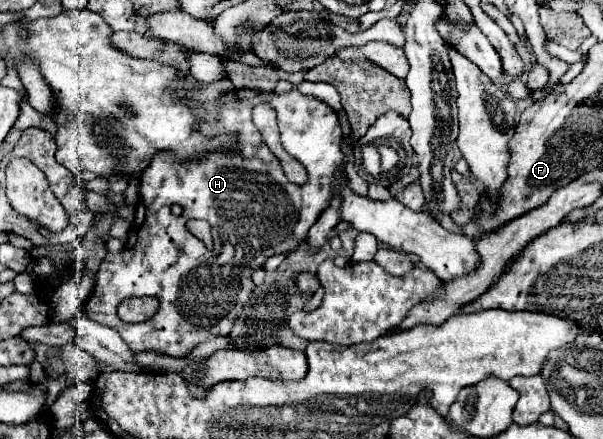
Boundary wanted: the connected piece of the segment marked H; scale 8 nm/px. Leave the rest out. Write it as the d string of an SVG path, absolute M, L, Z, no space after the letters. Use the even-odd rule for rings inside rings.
M293 87L289 93L281 93L281 95L277 95L277 93L265 93L265 91L255 91L255 89L235 89L235 91L231 91L229 95L223 97L223 107L221 107L221 113L219 113L219 115L209 115L209 113L205 113L203 109L197 109L195 115L201 119L199 131L201 131L203 135L213 137L213 135L221 135L221 133L227 133L227 131L237 131L237 133L239 133L239 145L237 145L235 151L231 151L233 155L237 155L237 161L193 161L193 163L183 163L183 165L179 165L179 163L175 163L175 161L171 159L171 155L159 153L159 155L151 161L151 165L143 171L143 175L141 175L139 203L137 203L137 207L135 207L135 219L133 219L133 223L131 223L131 227L129 227L129 233L127 233L127 237L129 237L129 239L127 239L127 245L123 247L121 253L109 253L109 255L103 259L103 263L101 263L101 267L99 267L99 273L97 273L97 287L95 287L95 293L93 293L93 297L89 299L89 303L87 303L87 317L93 319L93 321L97 321L97 323L101 323L101 325L107 325L107 327L119 331L121 337L123 337L123 341L129 345L129 349L131 349L133 353L137 353L137 351L155 351L155 353L165 353L165 355L171 355L171 357L185 357L185 355L191 353L191 349L193 349L195 345L199 345L199 343L203 343L203 341L209 341L209 339L215 339L215 337L229 335L229 331L231 331L235 319L237 319L239 313L243 311L241 307L247 305L247 301L249 301L249 297L251 297L251 293L253 293L253 289L255 289L255 285L253 285L253 281L251 281L251 273L253 273L255 269L261 269L267 257L277 255L277 253L295 251L295 249L299 247L299 243L303 243L303 241L307 239L307 231L315 225L315 221L319 219L321 211L323 211L323 209L327 207L327 203L329 203L331 185L333 185L333 173L335 173L335 169L339 167L339 163L341 163L339 145L341 145L343 133L341 133L341 125L339 125L337 113L335 113L325 101L321 101L321 99L317 99L317 97L311 97L311 95L299 93L297 87ZM263 101L275 105L277 121L279 121L279 133L281 133L281 139L283 139L283 141L281 141L281 143L283 143L283 149L285 149L287 153L291 153L291 157L295 157L297 161L301 161L301 163L305 165L307 173L309 173L309 181L307 181L305 185L295 185L295 183L291 183L291 181L285 177L279 159L271 153L271 149L265 145L265 141L261 139L259 131L255 129L255 125L253 125L253 121L251 121L251 111L253 111L253 107L255 107L257 103L263 103ZM175 201L185 209L185 215L179 215L179 217L177 217L177 215L171 213L171 203L175 203ZM187 219L205 219L205 221L211 223L211 227L213 227L213 229L211 229L211 235L213 235L213 247L211 247L211 249L207 249L207 247L203 245L203 241L197 239L191 231L187 231L187 227L185 227L185 221L187 221ZM223 245L227 247L227 251L225 251L225 269L211 269L209 263L215 261L215 259L219 257ZM147 295L155 295L155 297L159 297L159 301L161 301L159 311L157 311L149 321L145 321L145 323L125 323L125 321L119 319L117 307L119 307L119 303L121 303L123 299L129 299L129 297L147 297Z

